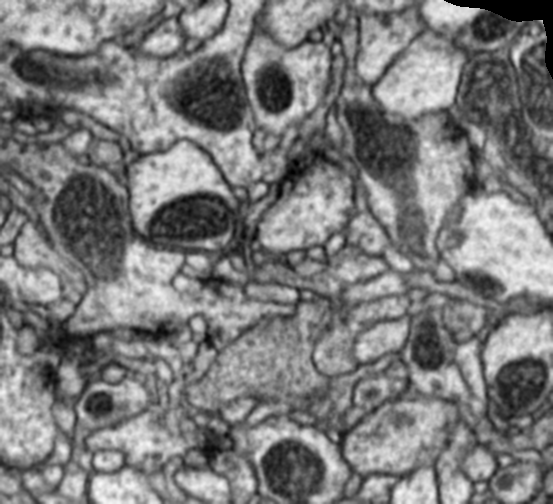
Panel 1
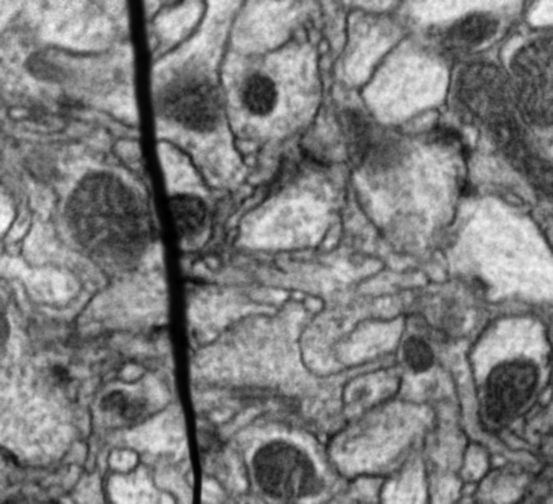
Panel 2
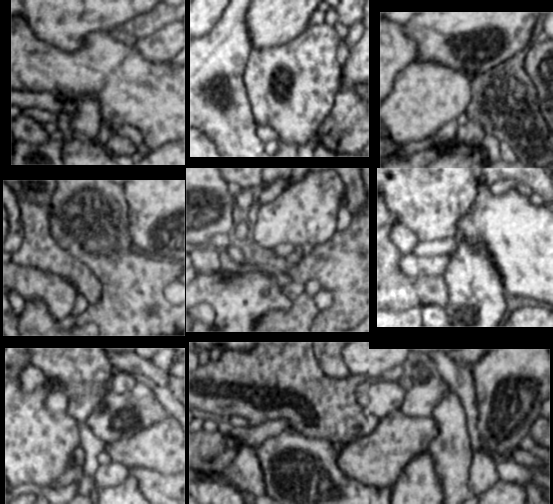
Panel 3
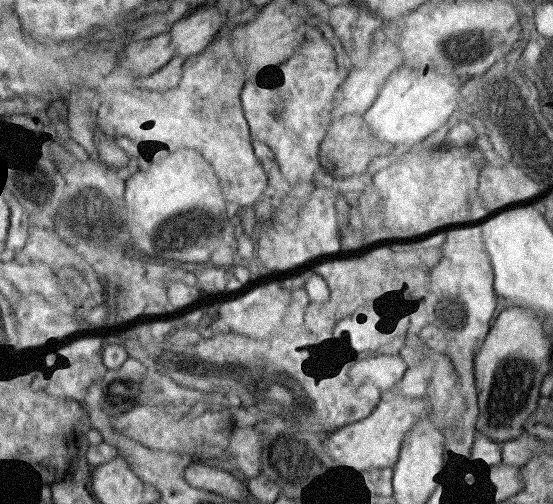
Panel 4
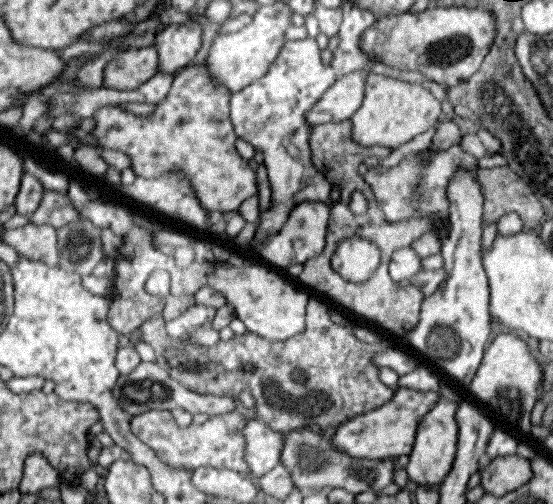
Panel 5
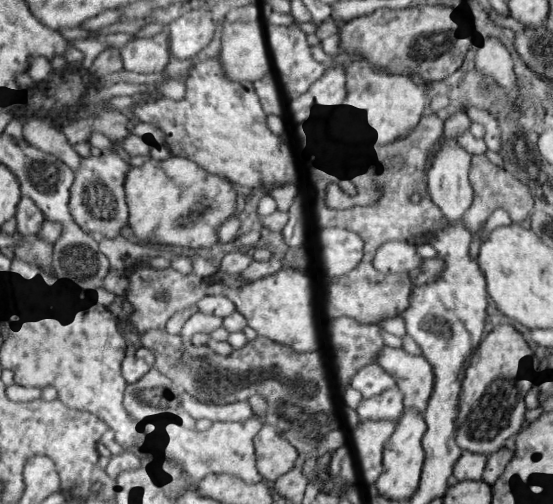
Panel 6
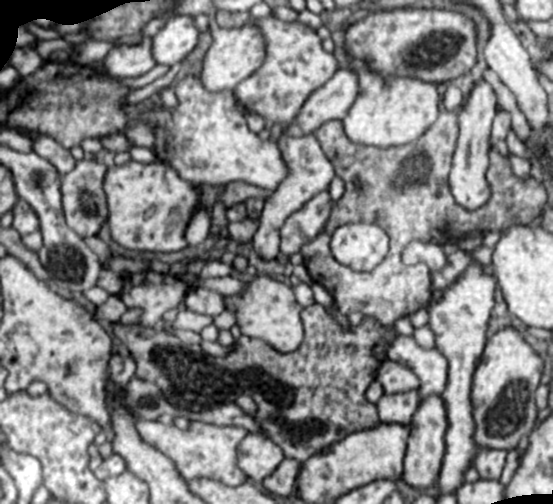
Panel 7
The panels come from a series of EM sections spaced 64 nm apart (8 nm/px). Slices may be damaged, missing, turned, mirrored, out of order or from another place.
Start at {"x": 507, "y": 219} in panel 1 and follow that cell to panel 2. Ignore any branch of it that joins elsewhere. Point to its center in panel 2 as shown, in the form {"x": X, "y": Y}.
{"x": 502, "y": 254}

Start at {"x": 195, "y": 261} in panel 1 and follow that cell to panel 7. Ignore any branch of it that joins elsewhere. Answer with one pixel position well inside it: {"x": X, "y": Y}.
{"x": 214, "y": 268}

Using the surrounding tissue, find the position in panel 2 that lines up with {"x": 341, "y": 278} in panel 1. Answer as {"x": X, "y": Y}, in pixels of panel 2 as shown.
{"x": 335, "y": 278}

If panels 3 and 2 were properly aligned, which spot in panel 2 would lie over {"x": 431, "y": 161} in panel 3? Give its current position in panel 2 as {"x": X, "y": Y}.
{"x": 412, "y": 150}

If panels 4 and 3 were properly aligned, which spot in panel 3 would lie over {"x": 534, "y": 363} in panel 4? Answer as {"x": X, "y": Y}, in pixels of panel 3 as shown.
{"x": 533, "y": 384}

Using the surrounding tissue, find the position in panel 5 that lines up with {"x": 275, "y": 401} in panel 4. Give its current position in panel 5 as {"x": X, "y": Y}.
{"x": 288, "y": 398}

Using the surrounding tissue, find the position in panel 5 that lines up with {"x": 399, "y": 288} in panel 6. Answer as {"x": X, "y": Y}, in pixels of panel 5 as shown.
{"x": 411, "y": 300}

